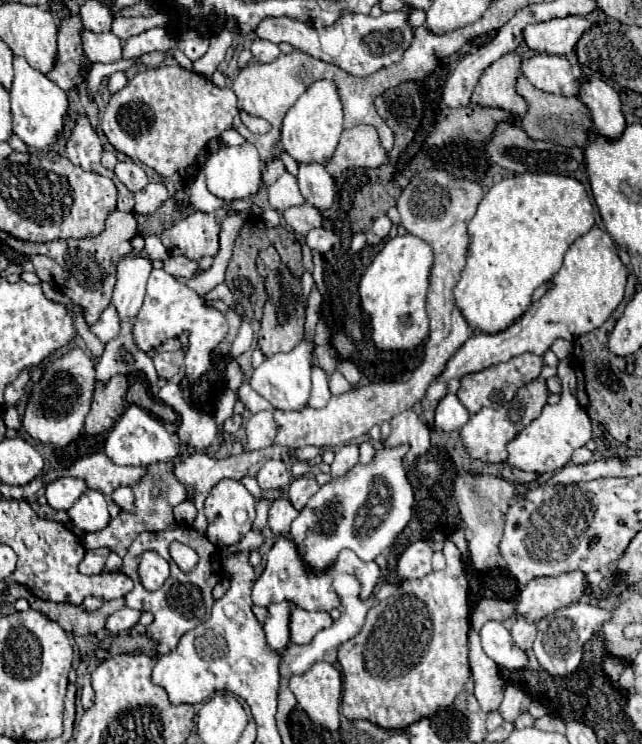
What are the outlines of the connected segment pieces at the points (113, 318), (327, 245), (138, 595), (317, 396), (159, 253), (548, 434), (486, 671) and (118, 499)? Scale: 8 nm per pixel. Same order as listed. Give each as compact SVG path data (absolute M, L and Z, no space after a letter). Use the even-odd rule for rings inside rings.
M109 305L109 307L101 313L99 321L93 323L93 325L89 325L89 329L91 329L91 333L95 333L103 343L107 343L107 341L111 341L113 337L117 337L117 335L119 335L119 315L115 313L115 307Z
M319 227L319 229L311 229L305 237L305 243L311 251L317 253L327 253L335 243L337 243L337 235L327 229L327 227Z
M177 527L177 529L171 529L171 531L145 531L141 533L129 547L127 551L127 561L123 561L123 567L121 571L125 575L129 575L135 583L135 589L131 593L125 595L125 601L127 601L127 607L131 609L139 609L139 611L151 611L155 615L155 621L147 627L147 635L151 639L155 639L159 645L157 645L157 653L169 653L171 649L177 647L179 639L195 629L197 625L205 623L209 617L211 617L211 607L215 603L211 591L213 587L221 581L221 575L223 575L223 569L221 569L221 561L219 561L219 551L217 547L207 541L205 535L197 533L193 527ZM171 541L181 541L185 545L189 545L197 555L199 555L199 563L195 567L193 573L183 573L175 563L173 559L169 557L169 543ZM147 550L155 550L163 559L169 561L171 565L171 575L169 579L165 581L165 585L157 591L147 591L143 585L141 585L141 579L139 579L139 573L137 573L137 567L139 567L139 561L141 561L141 555Z
M313 367L313 391L311 391L311 399L309 399L309 407L313 409L321 409L327 405L331 393L329 393L329 385L327 385L327 375L323 369Z
M149 236L144 239L145 248L143 252L152 260L152 261L164 261L169 256L170 253L168 249L161 243L161 240L157 236Z
M569 360L560 361L560 380L563 391L557 405L545 405L541 415L531 421L509 445L507 463L511 467L517 467L521 471L533 471L533 473L555 473L561 467L565 467L571 461L571 453L579 447L583 447L591 439L591 419L587 411L577 403L575 394L576 374L573 364Z
M469 631L469 665L475 697L483 711L495 711L503 699L503 679L499 677L499 669L495 661L491 661L481 647L479 633Z
M119 487L119 489L113 491L111 497L113 497L113 501L115 501L123 511L131 511L131 509L133 509L133 501L135 501L135 497L133 497L131 487Z

